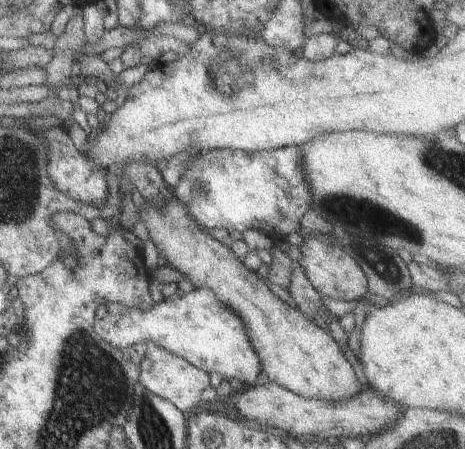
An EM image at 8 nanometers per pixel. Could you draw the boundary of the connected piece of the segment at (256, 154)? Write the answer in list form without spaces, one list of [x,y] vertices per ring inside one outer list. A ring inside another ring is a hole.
[[[297,146],[250,152],[232,148],[200,151],[190,158],[189,166],[173,188],[173,194],[201,227],[226,228],[229,232],[254,228],[282,243],[288,234],[300,230],[302,216],[312,208],[312,192],[308,190],[304,172],[296,158],[300,160],[300,148]]]

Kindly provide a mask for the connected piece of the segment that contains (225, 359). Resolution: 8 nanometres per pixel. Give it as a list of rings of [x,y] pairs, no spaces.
[[[196,288],[176,300],[169,297],[154,304],[148,310],[136,310],[136,308],[127,307],[122,303],[103,304],[96,310],[93,329],[104,342],[111,344],[114,348],[128,348],[133,344],[148,342],[148,345],[164,348],[166,352],[172,352],[172,354],[188,360],[190,364],[200,370],[206,370],[208,373],[219,372],[223,378],[236,378],[236,380],[244,382],[247,387],[255,384],[256,378],[262,371],[260,356],[256,356],[256,350],[252,348],[248,330],[244,328],[240,316],[236,316],[236,312],[232,312],[232,308],[226,308],[224,304],[220,304],[220,300],[208,288]]]

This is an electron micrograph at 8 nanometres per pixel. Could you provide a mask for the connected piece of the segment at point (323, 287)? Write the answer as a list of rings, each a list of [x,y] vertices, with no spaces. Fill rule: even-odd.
[[[313,234],[306,237],[300,246],[300,258],[298,264],[310,284],[326,298],[344,300],[346,302],[359,300],[369,292],[368,278],[360,268],[360,265],[341,246],[334,246],[327,242],[324,236]]]

